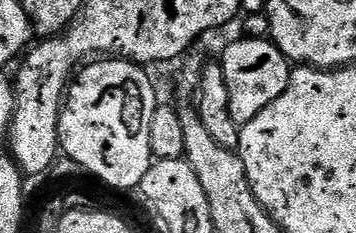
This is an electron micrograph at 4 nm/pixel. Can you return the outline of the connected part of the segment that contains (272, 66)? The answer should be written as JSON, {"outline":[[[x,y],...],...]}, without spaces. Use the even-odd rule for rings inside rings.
{"outline":[[[241,39],[225,50],[222,59],[226,90],[230,90],[230,118],[234,118],[237,126],[249,124],[274,98],[282,95],[292,73],[289,59],[271,39]]]}

